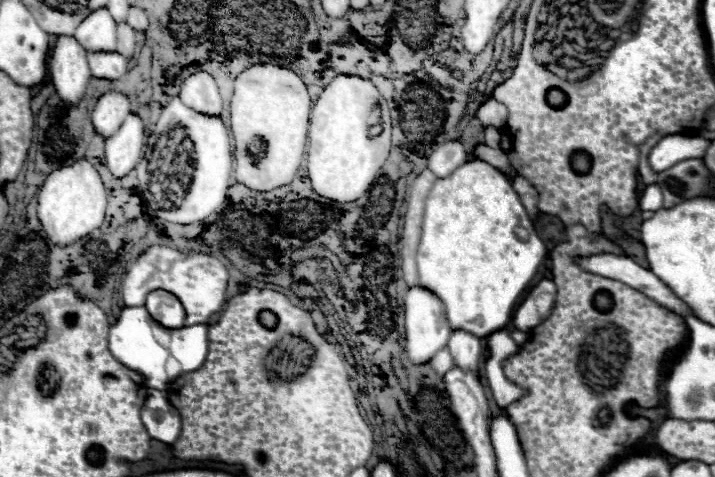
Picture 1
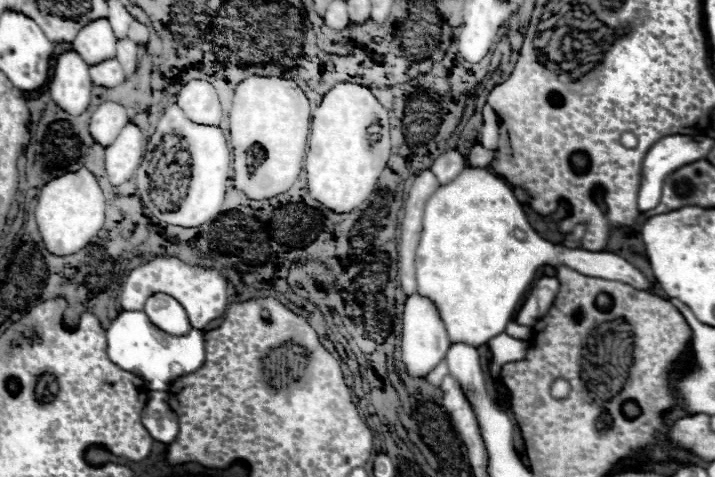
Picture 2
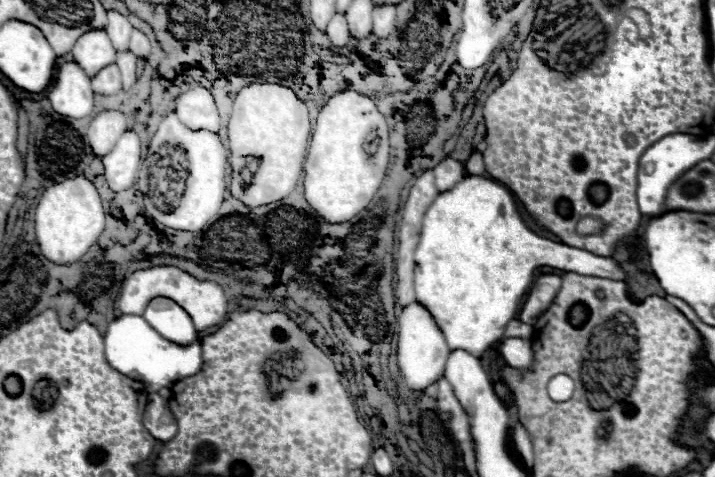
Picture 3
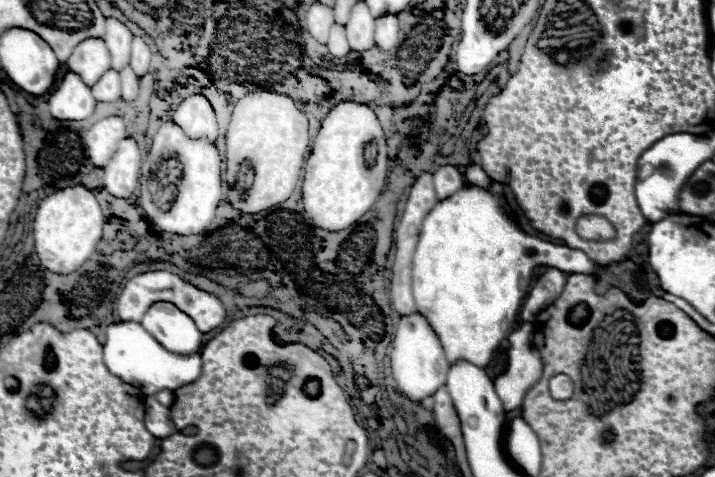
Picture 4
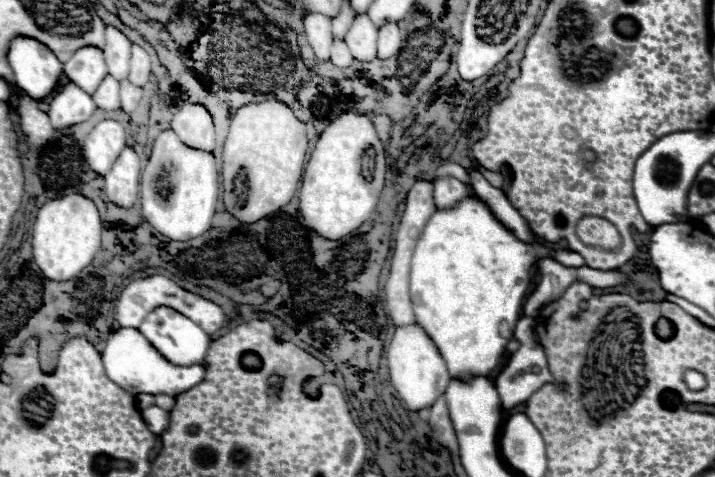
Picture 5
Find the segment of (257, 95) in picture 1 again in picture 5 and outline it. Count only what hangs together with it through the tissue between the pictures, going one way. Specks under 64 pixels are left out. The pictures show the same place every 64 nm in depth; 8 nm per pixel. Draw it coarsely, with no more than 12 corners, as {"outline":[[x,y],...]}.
{"outline":[[282,102],[236,110],[224,206],[252,224],[288,204],[308,152]]}

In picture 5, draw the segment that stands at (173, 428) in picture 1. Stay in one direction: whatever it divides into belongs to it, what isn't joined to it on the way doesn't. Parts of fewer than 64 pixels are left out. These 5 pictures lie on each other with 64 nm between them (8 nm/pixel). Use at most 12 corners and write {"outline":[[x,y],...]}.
{"outline":[[156,404],[142,410],[148,430],[160,436],[170,426],[170,412]]}

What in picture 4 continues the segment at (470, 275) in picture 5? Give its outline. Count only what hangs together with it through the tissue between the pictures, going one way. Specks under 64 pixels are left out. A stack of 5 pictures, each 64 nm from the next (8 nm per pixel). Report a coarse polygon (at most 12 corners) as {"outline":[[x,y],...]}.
{"outline":[[464,184],[424,218],[416,310],[448,362],[484,368],[532,270],[600,274],[524,232],[500,186]]}

